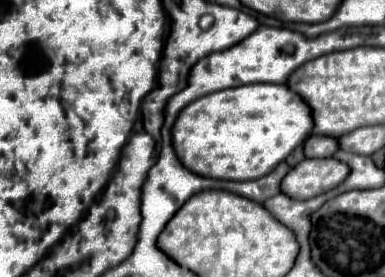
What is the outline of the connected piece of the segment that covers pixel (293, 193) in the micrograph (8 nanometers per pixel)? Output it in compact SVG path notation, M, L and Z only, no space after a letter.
M304 159L282 179L282 193L292 199L308 199L340 185L348 167L336 159Z

